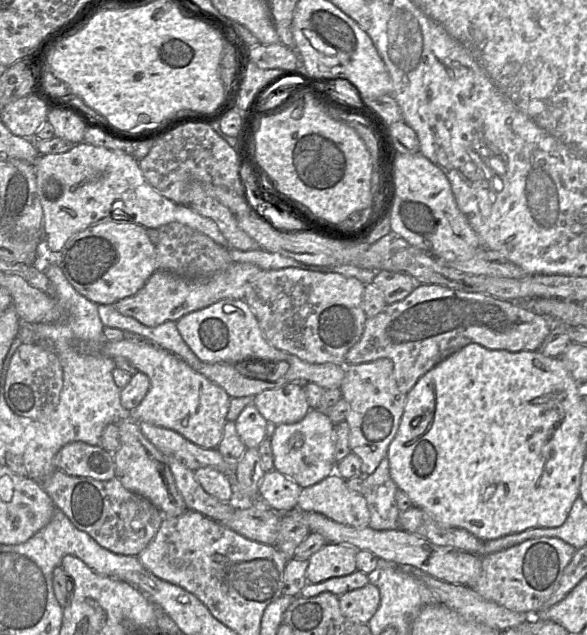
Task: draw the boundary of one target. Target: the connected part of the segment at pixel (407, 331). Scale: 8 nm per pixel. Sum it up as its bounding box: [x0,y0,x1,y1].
[346,284,553,394]

